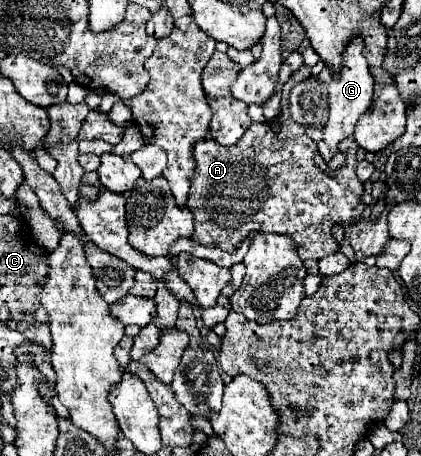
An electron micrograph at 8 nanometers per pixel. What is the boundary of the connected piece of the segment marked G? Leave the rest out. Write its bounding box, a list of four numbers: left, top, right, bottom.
[290,36,374,160]

